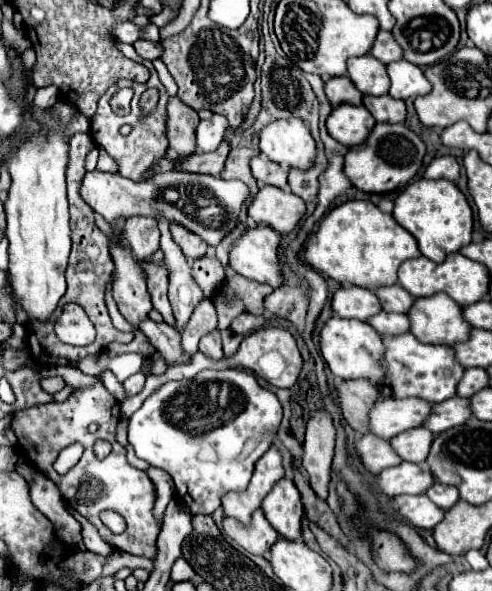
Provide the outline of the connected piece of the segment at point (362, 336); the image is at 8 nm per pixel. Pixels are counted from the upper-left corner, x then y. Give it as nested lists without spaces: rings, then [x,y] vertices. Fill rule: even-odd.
[[[339,316],[329,318],[319,334],[319,348],[331,372],[343,380],[367,378],[373,382],[383,376],[381,334],[377,334],[373,328],[369,328],[369,324],[361,320],[345,320]]]

